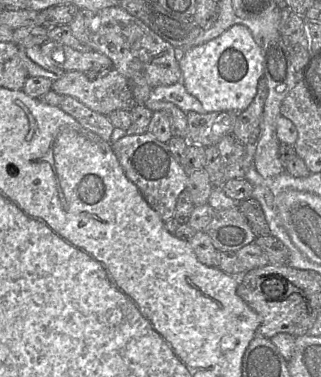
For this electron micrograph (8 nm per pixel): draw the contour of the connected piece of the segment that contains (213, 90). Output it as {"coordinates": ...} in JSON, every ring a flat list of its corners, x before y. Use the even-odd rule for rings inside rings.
{"coordinates":[[234,25,213,40,180,51,178,64,187,92,200,101,207,113,245,110,254,99,258,81,264,74,263,50,242,25]]}

